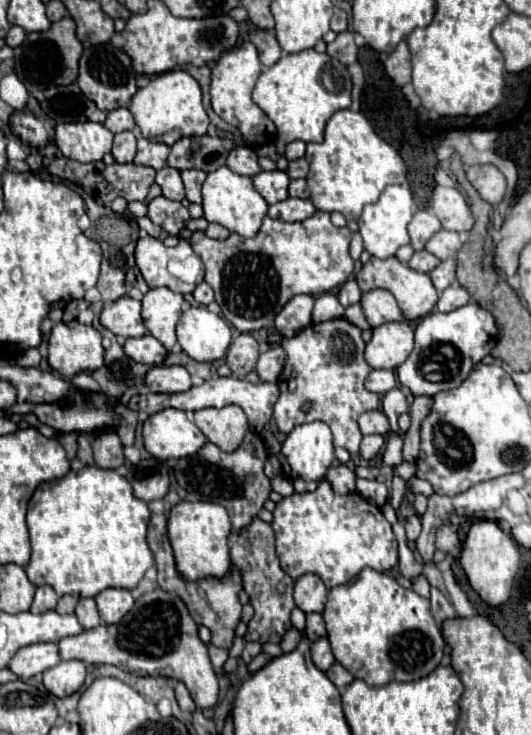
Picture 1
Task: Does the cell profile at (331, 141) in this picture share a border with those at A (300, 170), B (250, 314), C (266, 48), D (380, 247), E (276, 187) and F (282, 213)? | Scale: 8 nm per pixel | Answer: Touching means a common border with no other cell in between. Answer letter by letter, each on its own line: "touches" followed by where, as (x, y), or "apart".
A: touches (308, 166)
B: touches (323, 211)
C: apart
D: touches (380, 194)
E: apart
F: touches (312, 203)

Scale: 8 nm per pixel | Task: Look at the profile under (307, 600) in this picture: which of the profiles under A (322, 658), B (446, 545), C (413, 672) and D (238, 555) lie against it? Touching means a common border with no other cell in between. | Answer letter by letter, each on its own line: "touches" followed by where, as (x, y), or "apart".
A: apart
B: apart
C: touches (325, 600)
D: touches (293, 593)

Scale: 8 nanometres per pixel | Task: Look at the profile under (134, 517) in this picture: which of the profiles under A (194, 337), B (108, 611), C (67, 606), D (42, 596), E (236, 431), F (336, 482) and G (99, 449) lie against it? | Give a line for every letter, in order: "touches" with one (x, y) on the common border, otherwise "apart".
A: apart
B: touches (112, 587)
C: touches (70, 594)
D: touches (50, 586)
E: apart
F: apart
G: touches (103, 468)

